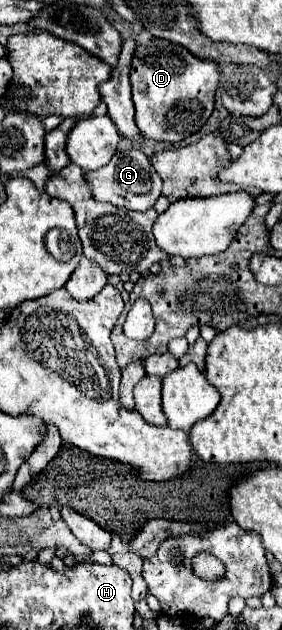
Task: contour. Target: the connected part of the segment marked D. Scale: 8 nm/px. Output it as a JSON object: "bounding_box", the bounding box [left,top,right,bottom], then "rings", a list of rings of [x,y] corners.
{"bounding_box":[131,39,219,143],"rings":[[[151,39],[147,45],[137,45],[131,59],[131,85],[135,103],[135,123],[145,139],[177,143],[199,131],[213,113],[213,97],[219,83],[219,65],[213,61],[201,61],[181,45],[163,39]]]}

